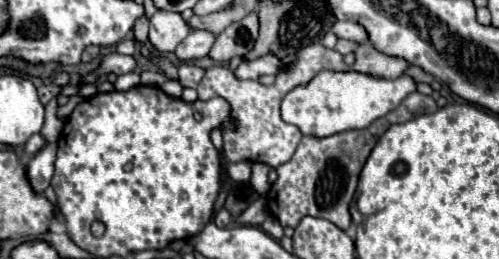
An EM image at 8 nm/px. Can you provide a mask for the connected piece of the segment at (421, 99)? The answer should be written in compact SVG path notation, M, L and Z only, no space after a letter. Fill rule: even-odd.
M418 91L410 93L398 109L390 111L388 115L376 119L364 129L354 129L354 131L344 131L336 133L330 137L314 137L314 135L304 135L294 157L280 165L276 169L278 179L268 191L268 211L272 217L278 219L282 227L296 227L302 217L318 217L334 223L338 229L346 231L352 223L350 217L350 203L354 201L354 193L358 187L358 177L362 173L362 167L378 143L380 135L394 123L404 123L410 121L412 117L424 115L424 113L434 113L436 101L428 95L422 95Z

